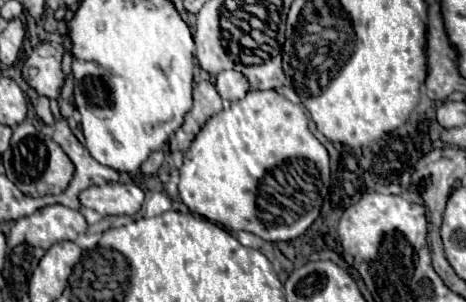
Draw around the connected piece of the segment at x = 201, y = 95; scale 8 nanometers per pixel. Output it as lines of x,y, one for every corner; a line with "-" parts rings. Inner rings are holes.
199,82
199,84
195,84
195,88
193,88
193,100
195,100
195,104
193,104
193,108
189,110
189,114
185,118
187,124
183,126
183,130
187,134
191,134
191,136
195,136
199,132
199,128
211,116
215,116
217,112
223,110
221,108
221,96
217,94
217,90
215,90
215,86
211,82

